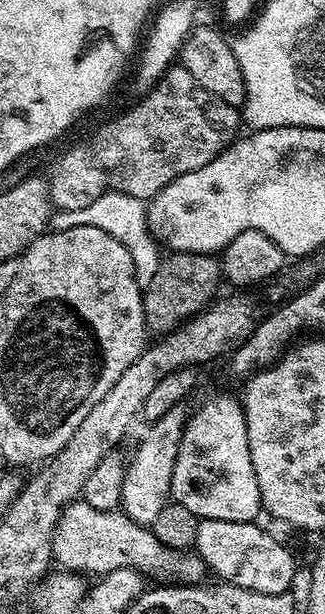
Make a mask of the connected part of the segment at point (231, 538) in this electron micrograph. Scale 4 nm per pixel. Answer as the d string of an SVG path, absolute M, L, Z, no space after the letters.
M201 520L194 549L203 559L205 566L220 576L221 582L266 595L287 593L293 588L292 580L296 577L295 555L256 521Z

